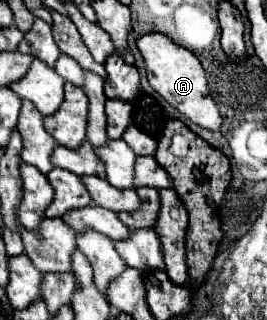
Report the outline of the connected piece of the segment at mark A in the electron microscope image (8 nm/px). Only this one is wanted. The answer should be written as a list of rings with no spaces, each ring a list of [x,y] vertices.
[[[160,33],[142,35],[140,39],[136,39],[136,45],[144,57],[146,75],[148,75],[150,85],[154,87],[154,91],[160,93],[172,107],[176,107],[192,123],[196,123],[204,129],[210,129],[210,131],[220,131],[222,115],[220,115],[214,99],[210,97],[208,79],[206,79],[206,73],[198,61],[198,57],[192,51],[172,43],[172,39],[168,39],[166,35],[160,35]]]

